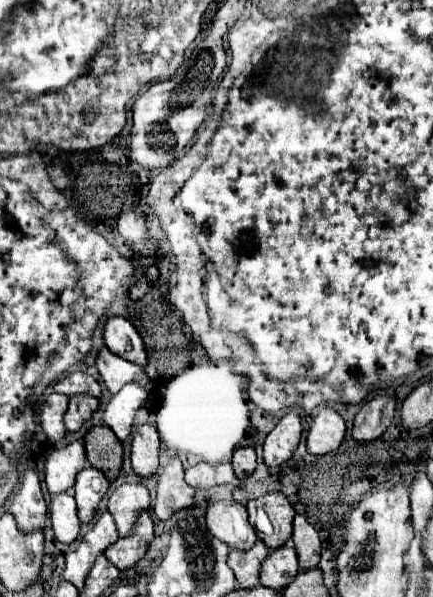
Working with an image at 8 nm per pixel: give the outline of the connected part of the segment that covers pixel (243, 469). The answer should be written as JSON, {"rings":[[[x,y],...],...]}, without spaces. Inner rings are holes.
{"rings":[[[239,448],[233,454],[233,470],[237,478],[245,478],[255,470],[255,450],[253,448]]]}

